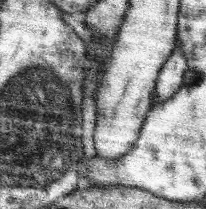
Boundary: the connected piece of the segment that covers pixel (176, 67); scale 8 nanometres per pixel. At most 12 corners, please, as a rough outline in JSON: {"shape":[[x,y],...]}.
{"shape":[[177,45],[158,73],[155,103],[183,85],[187,59]]}

